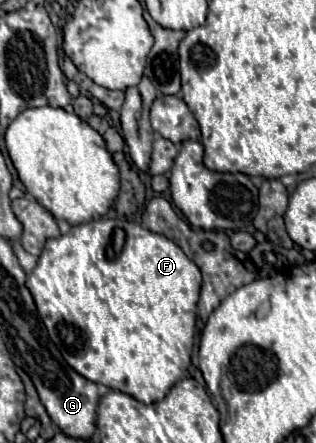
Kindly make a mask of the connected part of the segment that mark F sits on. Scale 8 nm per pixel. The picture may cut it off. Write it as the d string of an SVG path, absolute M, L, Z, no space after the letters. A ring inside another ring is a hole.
M103 217L86 222L86 224L78 224L78 226L72 226L64 220L60 220L58 226L60 236L50 238L46 242L44 252L42 252L34 272L26 280L26 286L34 296L38 314L40 314L40 318L42 318L42 322L50 334L50 340L60 348L64 360L84 378L88 378L96 384L104 384L112 390L120 390L124 394L130 394L144 404L152 404L152 402L162 400L166 396L166 392L182 378L182 374L190 366L190 352L194 346L194 330L196 330L196 302L200 296L200 282L202 282L198 266L172 240L168 240L162 234L154 234L154 232L146 230L136 222Z

